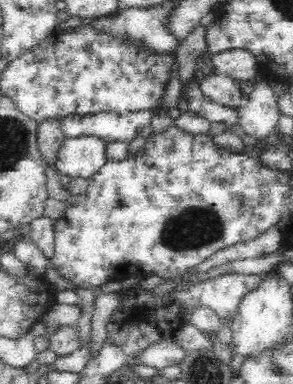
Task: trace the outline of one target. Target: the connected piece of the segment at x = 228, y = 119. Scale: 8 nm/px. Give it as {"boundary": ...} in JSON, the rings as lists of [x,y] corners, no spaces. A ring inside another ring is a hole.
{"boundary":[[[192,81],[189,91],[189,110],[201,117],[204,117],[210,124],[220,123],[225,125],[225,129],[236,137],[244,137],[244,129],[241,125],[241,109],[236,107],[231,109],[224,105],[213,103],[202,96],[198,81]]]}

